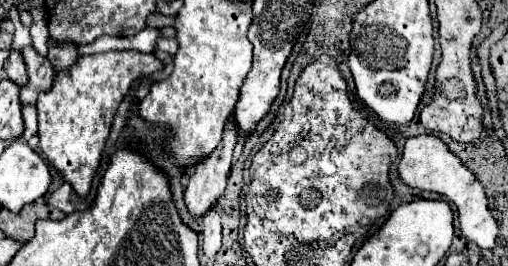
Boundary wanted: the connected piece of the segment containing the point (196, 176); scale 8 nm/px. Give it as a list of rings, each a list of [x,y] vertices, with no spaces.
[[[230,115],[220,145],[212,151],[212,155],[204,157],[204,163],[198,163],[194,173],[190,175],[184,201],[192,215],[204,215],[224,193],[236,137],[238,127],[234,123],[234,117]]]

